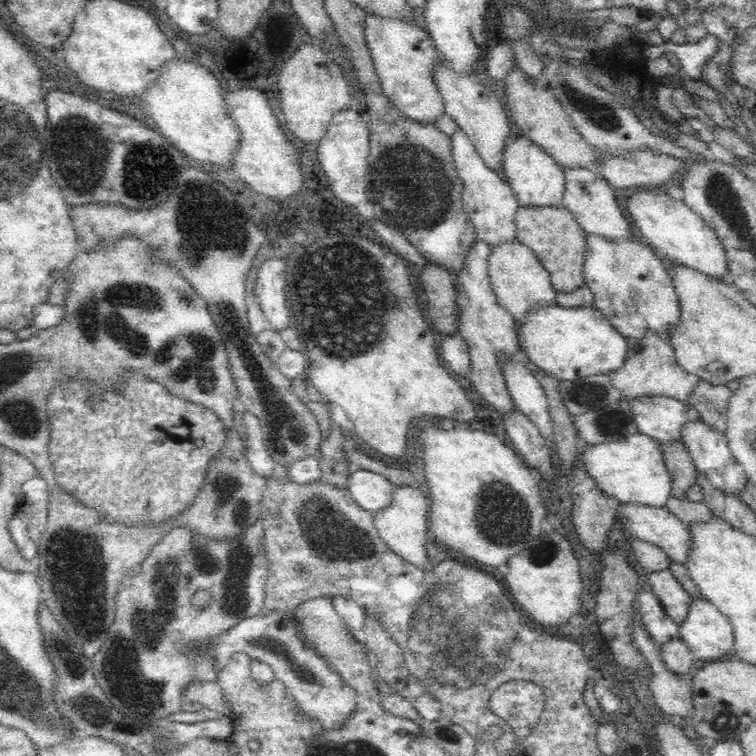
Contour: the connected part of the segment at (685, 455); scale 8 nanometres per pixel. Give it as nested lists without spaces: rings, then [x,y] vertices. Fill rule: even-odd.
[[[680,438],[654,440],[654,444],[662,454],[662,462],[670,478],[672,496],[678,500],[686,498],[684,494],[694,486],[694,470],[696,470],[696,464],[688,446]]]

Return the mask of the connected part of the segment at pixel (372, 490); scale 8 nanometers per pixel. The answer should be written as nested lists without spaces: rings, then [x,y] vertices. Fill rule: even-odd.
[[[352,470],[344,476],[346,490],[350,498],[362,506],[364,510],[380,510],[390,502],[390,494],[394,484],[390,484],[384,476],[370,470]]]

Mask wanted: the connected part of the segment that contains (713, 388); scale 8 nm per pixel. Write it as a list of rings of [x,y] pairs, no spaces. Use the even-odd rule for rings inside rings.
[[[698,378],[686,400],[698,412],[700,420],[714,424],[720,432],[728,432],[728,408],[734,394],[726,386],[728,384],[712,384],[704,378]]]

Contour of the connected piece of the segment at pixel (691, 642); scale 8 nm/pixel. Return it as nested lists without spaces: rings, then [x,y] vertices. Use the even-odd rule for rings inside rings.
[[[688,594],[688,612],[678,624],[678,638],[690,648],[690,652],[700,660],[722,658],[722,654],[732,654],[732,626],[728,618],[702,594]]]

